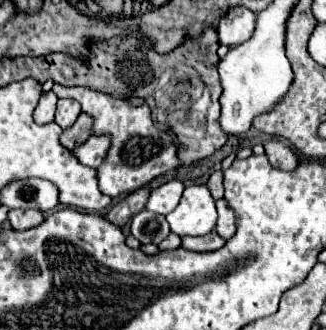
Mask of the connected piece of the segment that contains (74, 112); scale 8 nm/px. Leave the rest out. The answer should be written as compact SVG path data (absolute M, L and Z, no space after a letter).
M58 99L58 109L56 109L56 123L62 129L68 129L74 125L74 121L80 115L80 107L78 103L74 103L72 99Z

